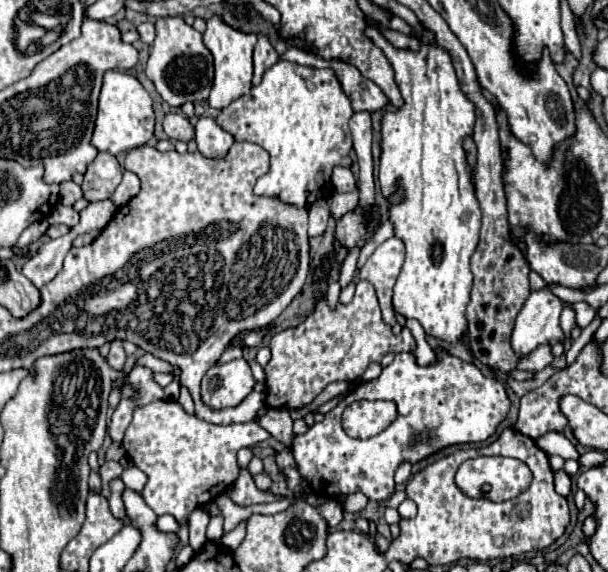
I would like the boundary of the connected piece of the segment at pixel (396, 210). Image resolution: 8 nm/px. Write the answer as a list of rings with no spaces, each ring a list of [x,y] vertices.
[[[364,16],[364,20],[364,32],[390,60],[404,100],[398,110],[386,110],[382,116],[382,156],[378,170],[382,194],[392,200],[388,206],[388,220],[394,226],[394,236],[400,238],[406,246],[406,260],[394,286],[394,308],[404,318],[416,318],[428,336],[440,338],[444,342],[456,342],[466,330],[466,306],[470,302],[472,290],[470,256],[476,250],[480,232],[480,204],[474,194],[470,164],[462,146],[464,138],[474,134],[476,106],[462,92],[460,80],[452,68],[452,58],[436,44],[434,32],[424,28],[424,32],[418,36],[420,48],[404,50],[392,46],[382,36],[382,28],[378,28],[378,22],[372,16]]]

